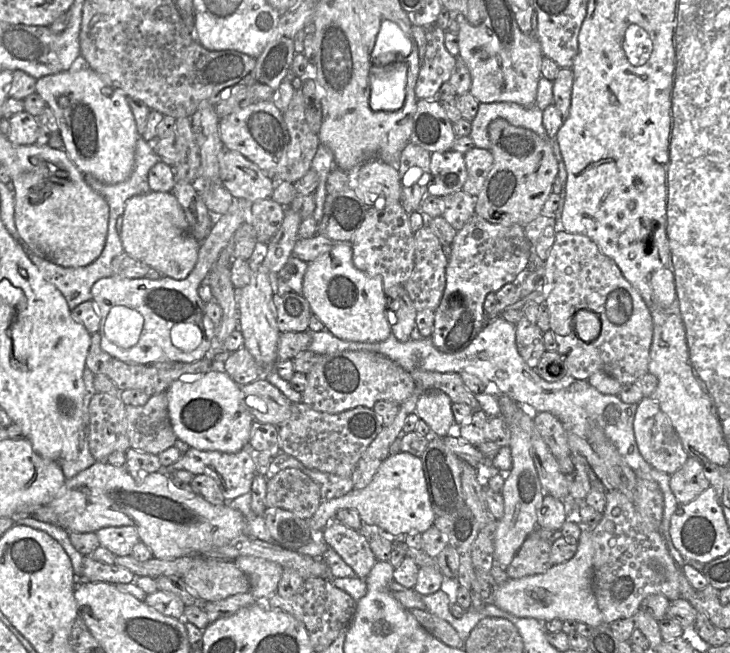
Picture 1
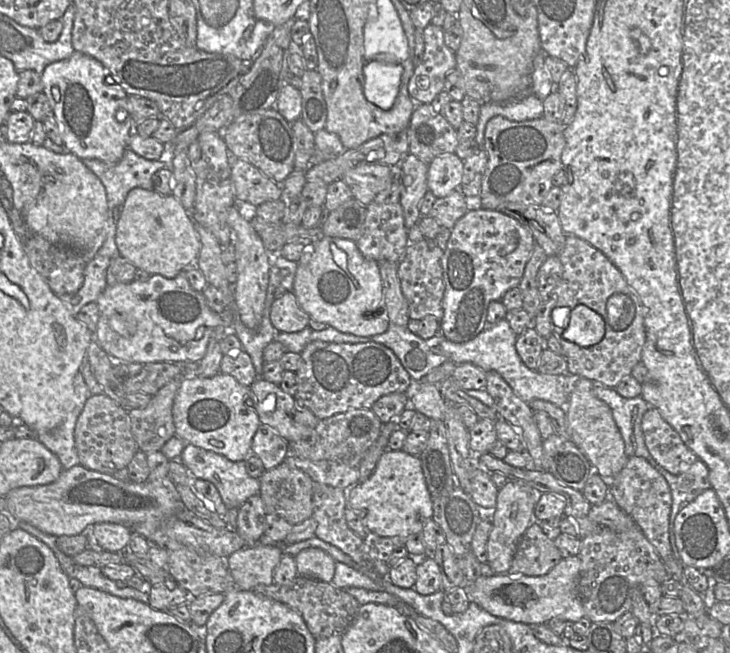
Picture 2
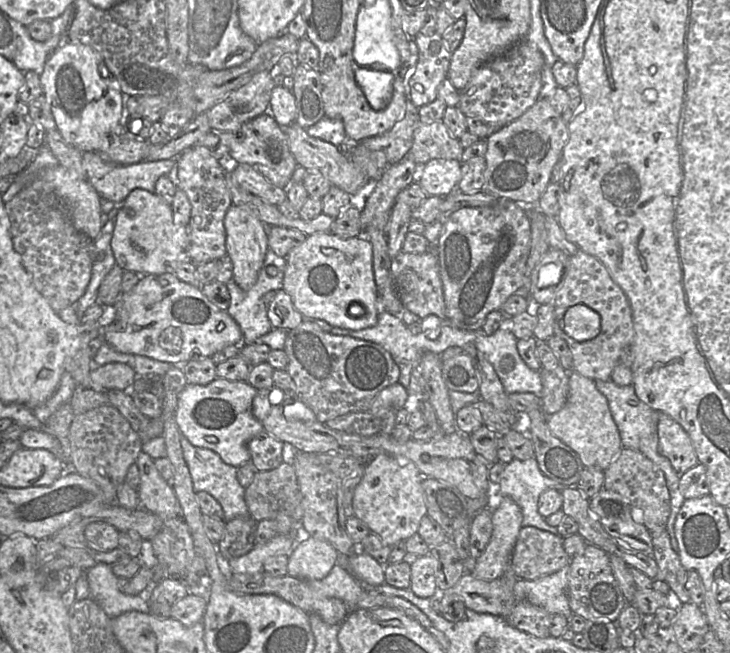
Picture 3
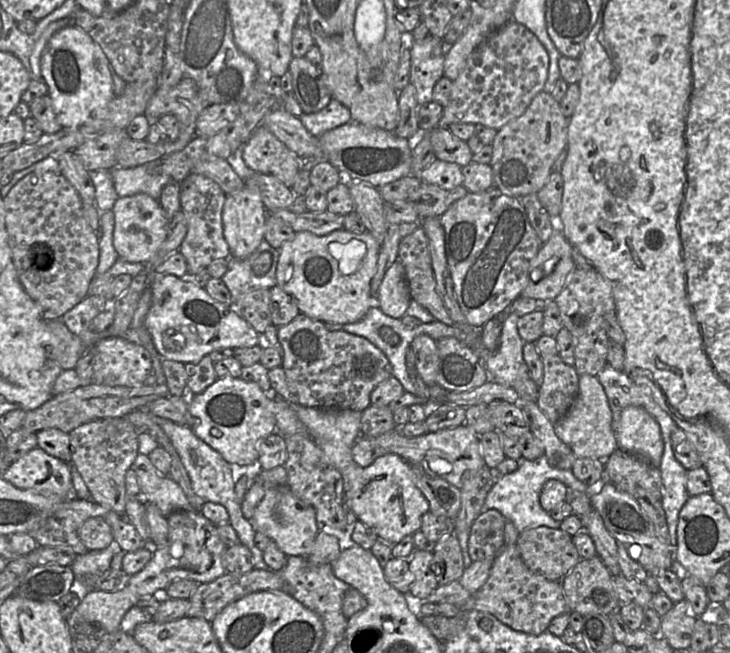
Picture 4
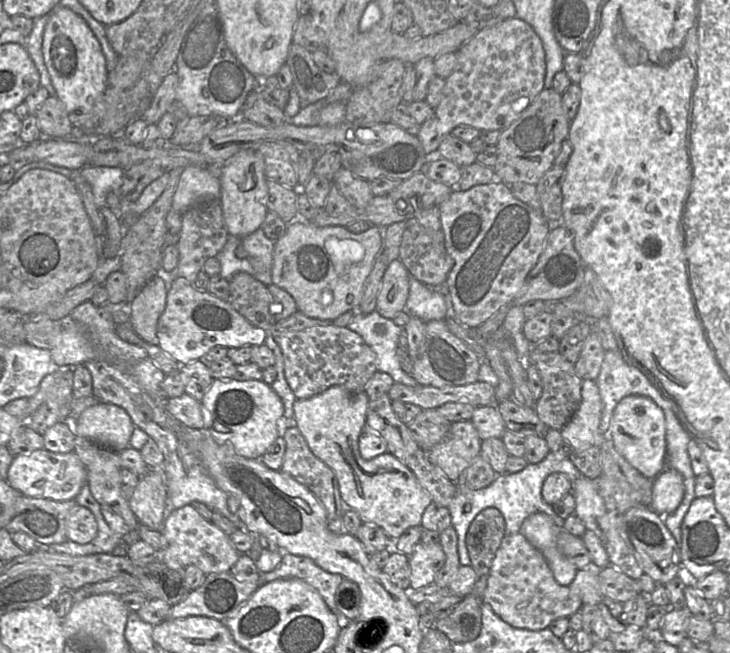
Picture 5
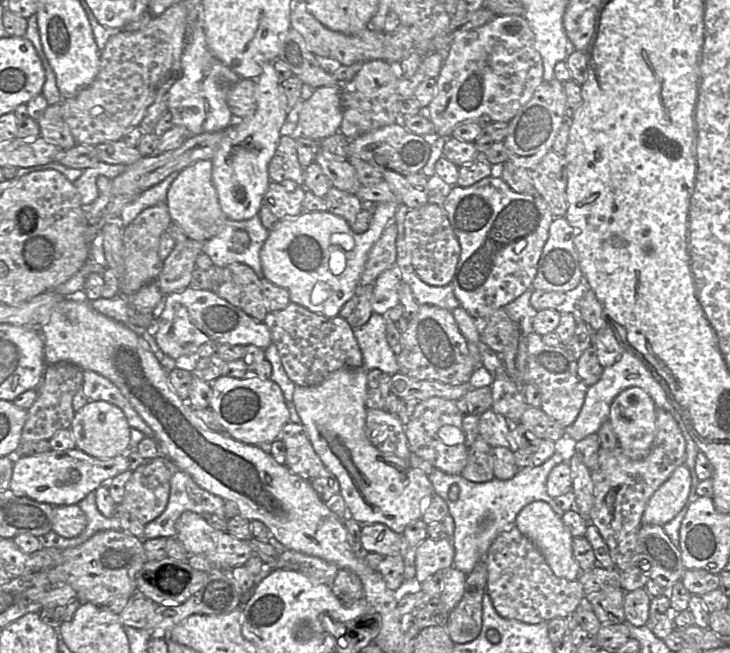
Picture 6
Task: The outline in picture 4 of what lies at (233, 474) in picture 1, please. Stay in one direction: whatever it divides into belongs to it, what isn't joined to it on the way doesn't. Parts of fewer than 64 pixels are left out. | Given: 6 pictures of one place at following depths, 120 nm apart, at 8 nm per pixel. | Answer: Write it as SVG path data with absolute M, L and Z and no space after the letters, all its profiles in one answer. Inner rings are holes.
M150 412L151 419L164 431L176 449L181 462L188 473L194 492L205 502L223 505L230 517L230 525L237 532L241 543L252 553L254 569L270 570L263 558L263 551L254 543L256 531L251 522L243 515L241 504L237 501L235 484L242 475L247 475L251 483L263 469L257 461L253 466L233 466L223 456L195 435L192 428L177 424L167 418L156 416Z

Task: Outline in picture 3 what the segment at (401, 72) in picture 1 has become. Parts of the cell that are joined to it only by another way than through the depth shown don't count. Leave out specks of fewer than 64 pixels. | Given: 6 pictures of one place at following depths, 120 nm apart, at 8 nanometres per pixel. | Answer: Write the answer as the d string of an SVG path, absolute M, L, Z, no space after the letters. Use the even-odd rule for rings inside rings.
M359 67L355 79L374 110L388 106L393 95L394 75L390 71Z

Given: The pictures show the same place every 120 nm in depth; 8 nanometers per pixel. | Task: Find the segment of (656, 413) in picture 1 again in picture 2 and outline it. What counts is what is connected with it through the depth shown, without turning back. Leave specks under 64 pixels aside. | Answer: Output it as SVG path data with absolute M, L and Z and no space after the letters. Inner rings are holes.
M649 407L641 421L648 451L655 461L673 475L689 469L698 457L655 407Z

